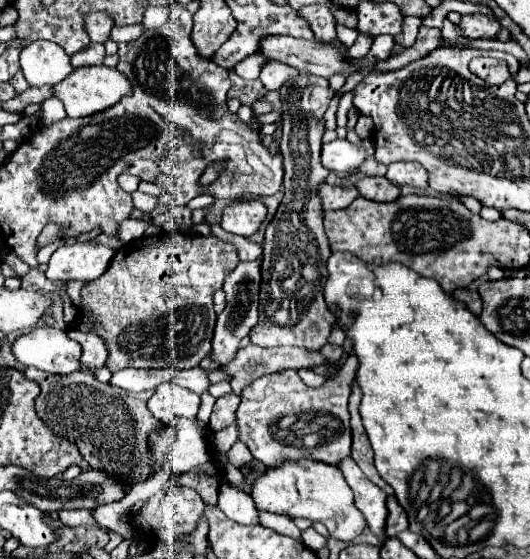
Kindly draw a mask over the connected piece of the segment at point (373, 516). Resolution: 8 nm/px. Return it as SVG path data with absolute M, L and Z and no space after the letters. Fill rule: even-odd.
M347 457L345 461L339 461L339 469L343 471L353 493L357 495L357 509L365 515L369 529L375 535L385 535L385 519L387 519L385 499L387 499L387 495L365 477L365 473L357 467L357 463L351 457Z

